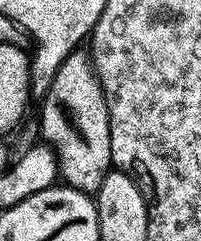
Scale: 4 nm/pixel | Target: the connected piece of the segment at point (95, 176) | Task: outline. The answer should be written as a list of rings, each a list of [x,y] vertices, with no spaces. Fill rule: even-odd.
[[[85,50],[73,52],[59,66],[59,74],[55,74],[55,82],[51,82],[49,93],[40,101],[41,104],[41,132],[44,143],[52,148],[57,155],[59,176],[70,188],[78,188],[81,192],[96,194],[103,178],[113,168],[111,158],[111,126],[109,125],[109,111],[105,101],[105,91],[101,85],[97,71],[93,69],[90,53]]]

